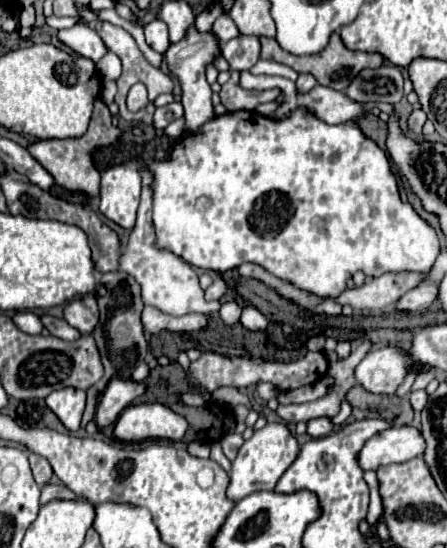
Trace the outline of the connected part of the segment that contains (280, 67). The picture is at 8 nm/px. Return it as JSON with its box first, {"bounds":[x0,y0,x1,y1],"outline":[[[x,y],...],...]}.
{"bounds":[249,60,298,81],"outline":[[[259,60],[249,72],[254,75],[282,76],[292,81],[296,81],[298,78],[298,73],[292,68],[284,66],[283,64],[277,64],[273,60]]]}

